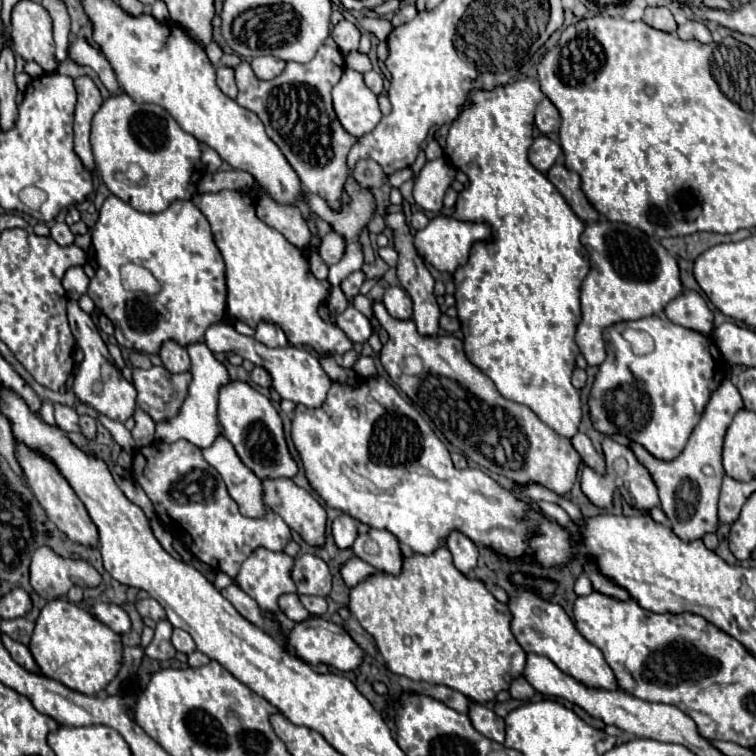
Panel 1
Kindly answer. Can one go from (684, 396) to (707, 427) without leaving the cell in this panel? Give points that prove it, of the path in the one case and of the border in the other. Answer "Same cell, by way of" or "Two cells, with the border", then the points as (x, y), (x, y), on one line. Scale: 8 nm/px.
Two cells, with the border (664, 461), (673, 461), (683, 452), (693, 429), (701, 420), (711, 395), (714, 394), (719, 385), (728, 376)

